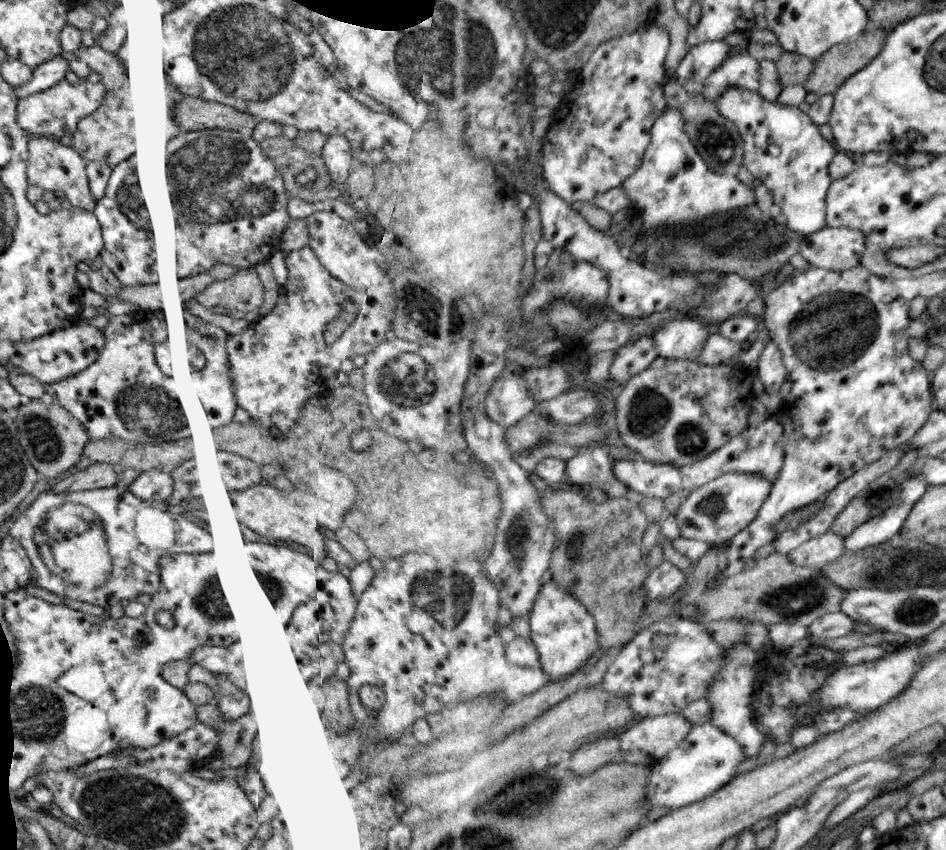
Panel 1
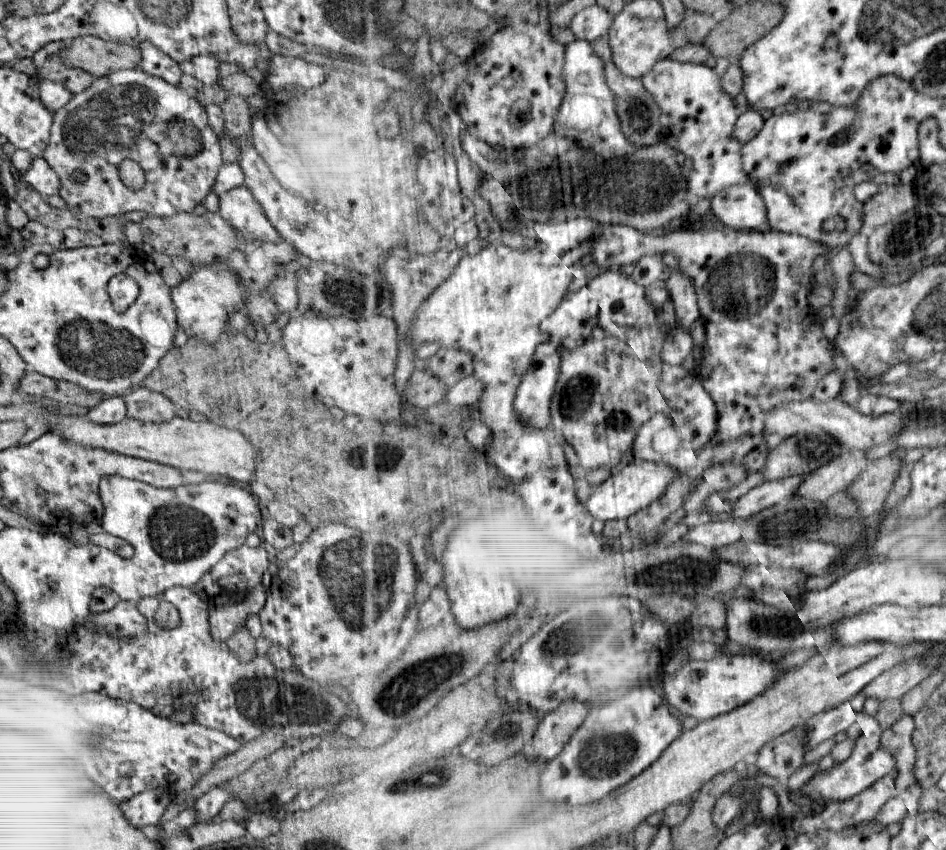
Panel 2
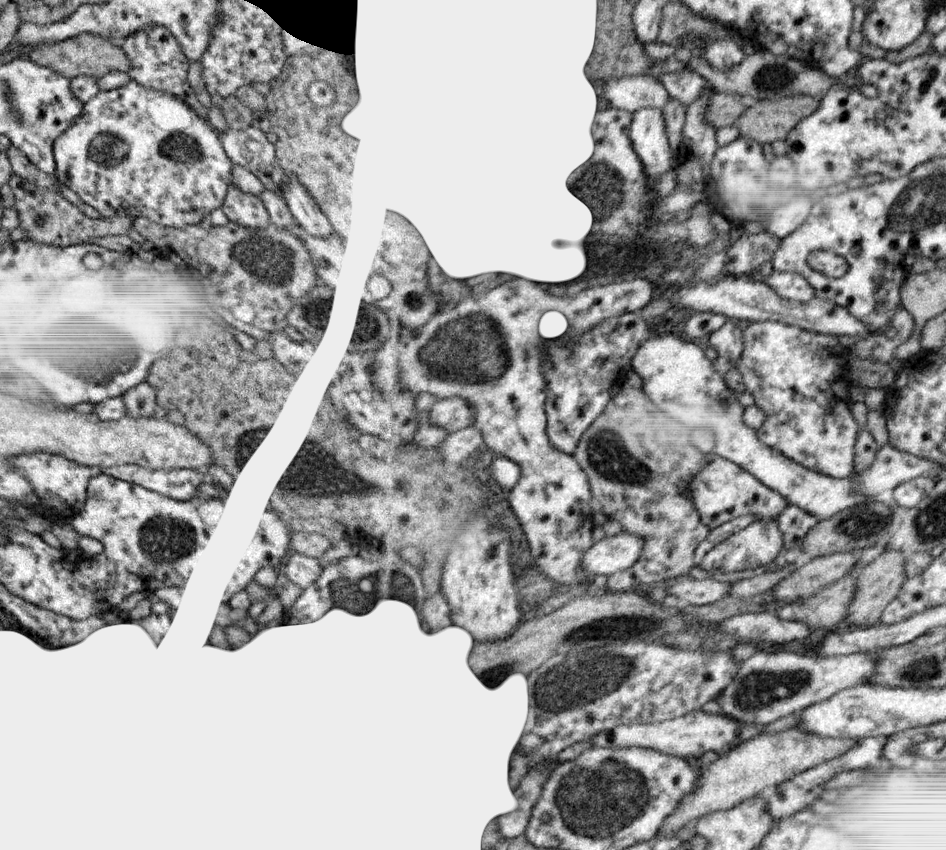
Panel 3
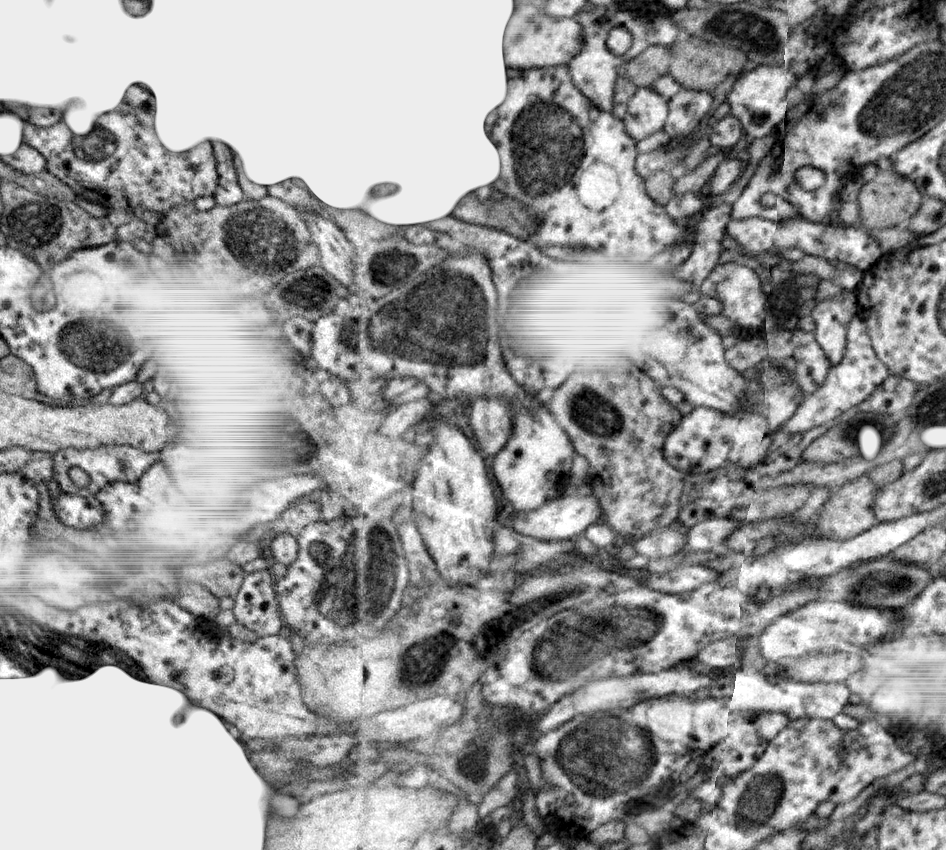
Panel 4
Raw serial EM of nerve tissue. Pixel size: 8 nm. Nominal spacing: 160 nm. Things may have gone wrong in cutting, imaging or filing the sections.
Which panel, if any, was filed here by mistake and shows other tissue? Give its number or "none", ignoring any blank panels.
none

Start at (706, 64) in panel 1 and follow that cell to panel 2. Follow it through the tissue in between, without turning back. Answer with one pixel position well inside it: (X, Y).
(595, 22)

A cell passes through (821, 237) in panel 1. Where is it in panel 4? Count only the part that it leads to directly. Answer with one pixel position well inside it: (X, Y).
(759, 237)

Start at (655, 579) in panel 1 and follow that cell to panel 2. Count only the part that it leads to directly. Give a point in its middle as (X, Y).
(493, 306)

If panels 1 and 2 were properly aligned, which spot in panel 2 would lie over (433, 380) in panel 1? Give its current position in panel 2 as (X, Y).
(361, 354)

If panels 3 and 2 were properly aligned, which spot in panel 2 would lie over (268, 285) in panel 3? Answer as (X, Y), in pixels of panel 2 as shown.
(267, 267)

